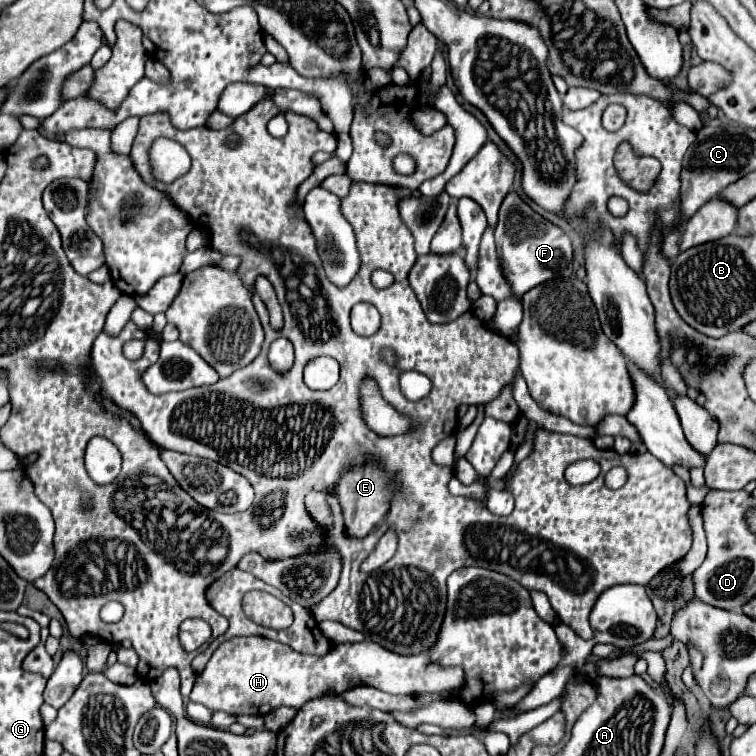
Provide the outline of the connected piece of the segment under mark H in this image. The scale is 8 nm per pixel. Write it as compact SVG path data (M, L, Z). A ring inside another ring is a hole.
M252 636L230 638L214 650L204 672L196 676L190 700L232 716L264 716L278 706L300 708L308 700L322 696L328 688L334 688L338 694L360 684L374 686L388 694L442 692L452 686L456 688L462 682L462 676L464 672L460 668L442 668L432 664L426 654L398 656L396 652L390 652L370 640L358 644L336 644L324 658L316 658L290 650L286 644Z

